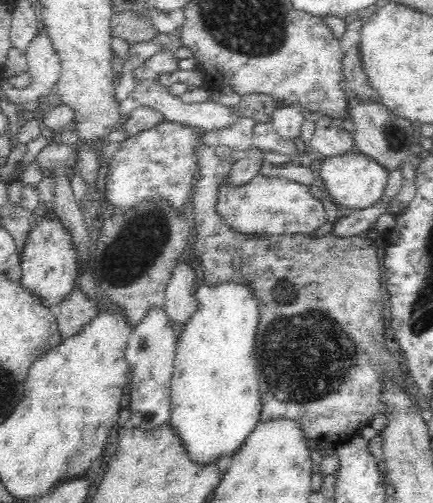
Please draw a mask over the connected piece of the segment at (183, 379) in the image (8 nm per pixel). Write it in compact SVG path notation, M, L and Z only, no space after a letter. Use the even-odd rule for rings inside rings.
M222 280L214 285L210 285L209 283L199 285L195 289L194 300L196 300L196 311L183 323L182 333L178 335L177 342L175 343L175 358L171 375L171 415L169 423L170 426L177 431L178 436L184 441L187 449L190 450L190 455L194 462L204 463L210 460L217 460L220 457L232 457L235 451L242 447L244 441L246 441L246 437L248 437L248 434L254 429L254 426L261 421L259 415L262 404L259 392L257 357L255 354L255 341L258 319L260 319L261 304L258 302L254 286L250 286L250 284L246 284L241 280Z

